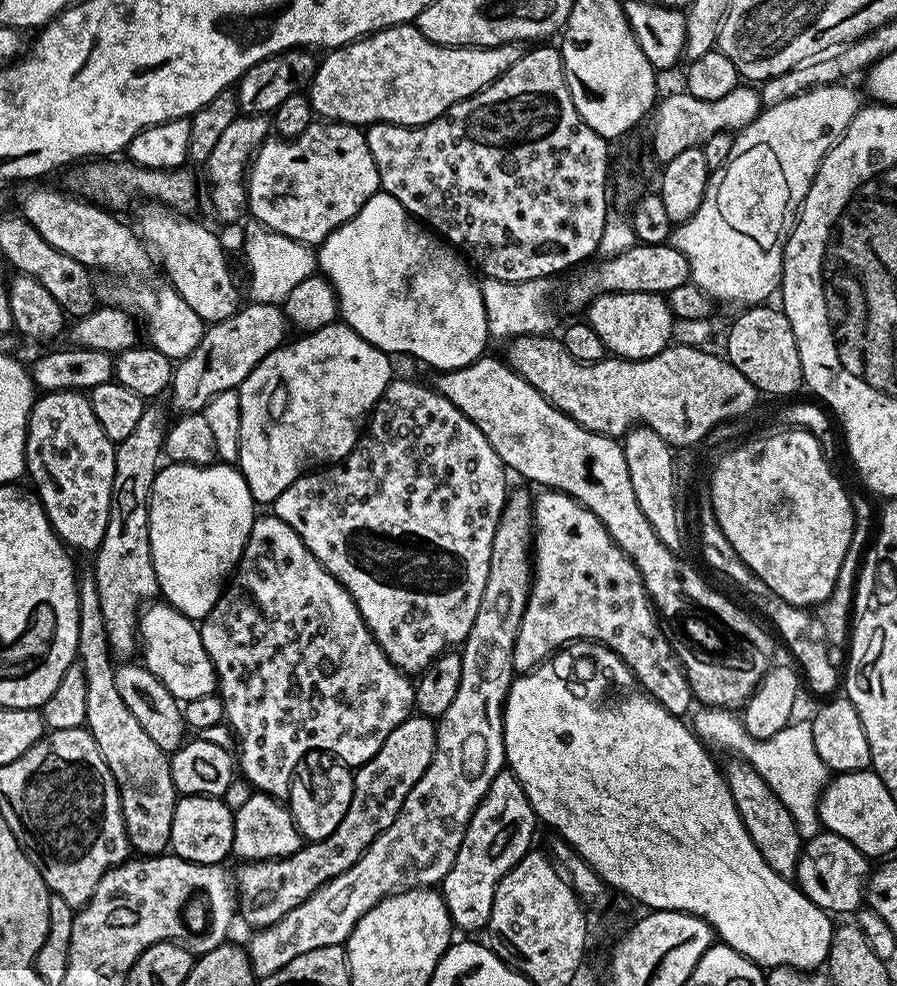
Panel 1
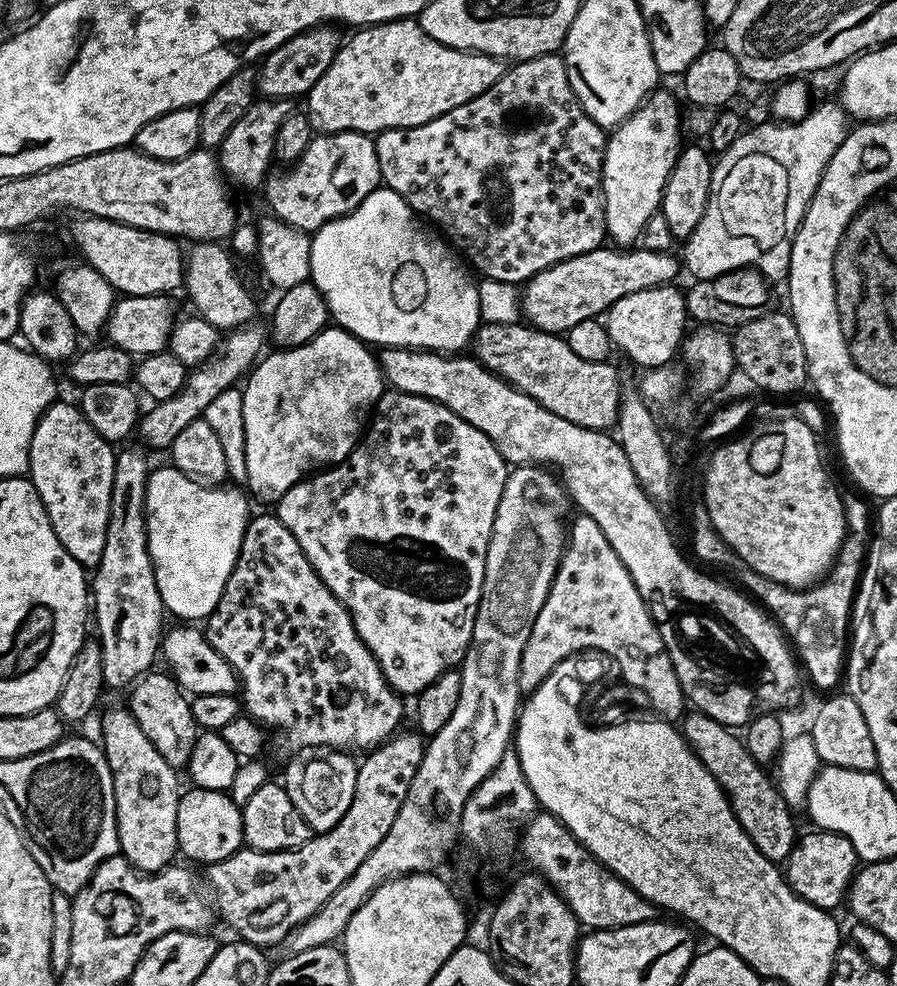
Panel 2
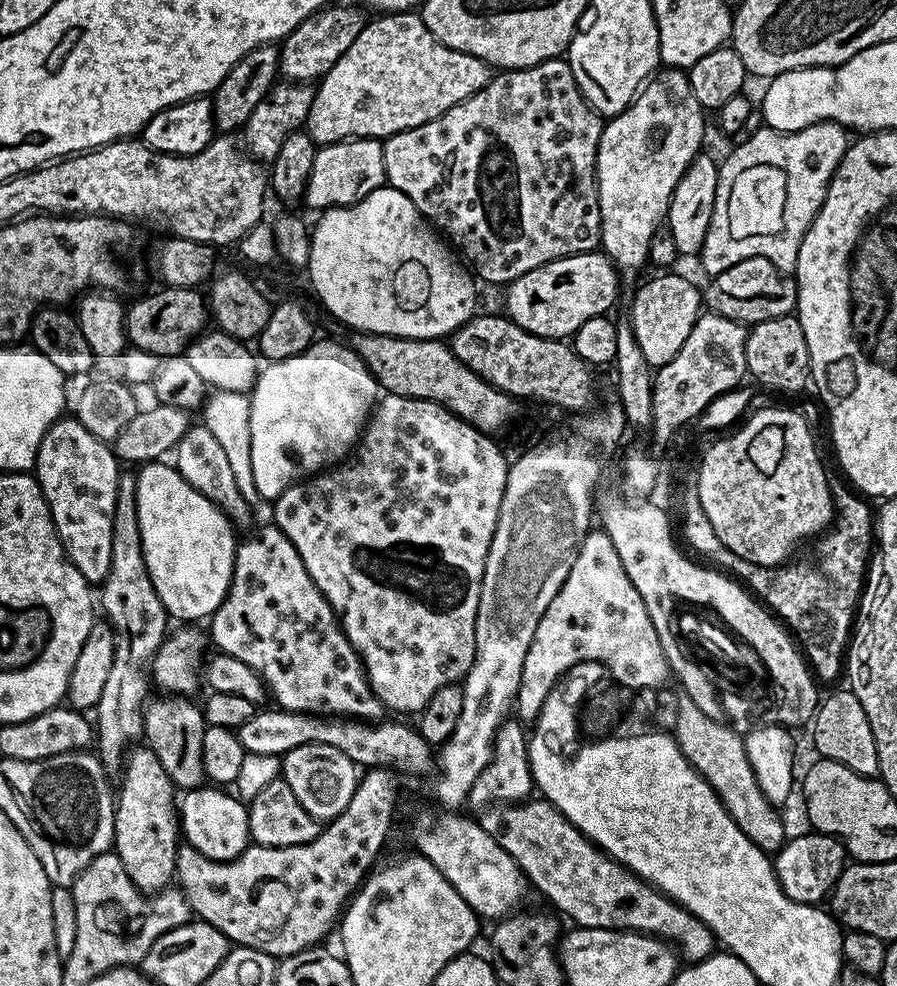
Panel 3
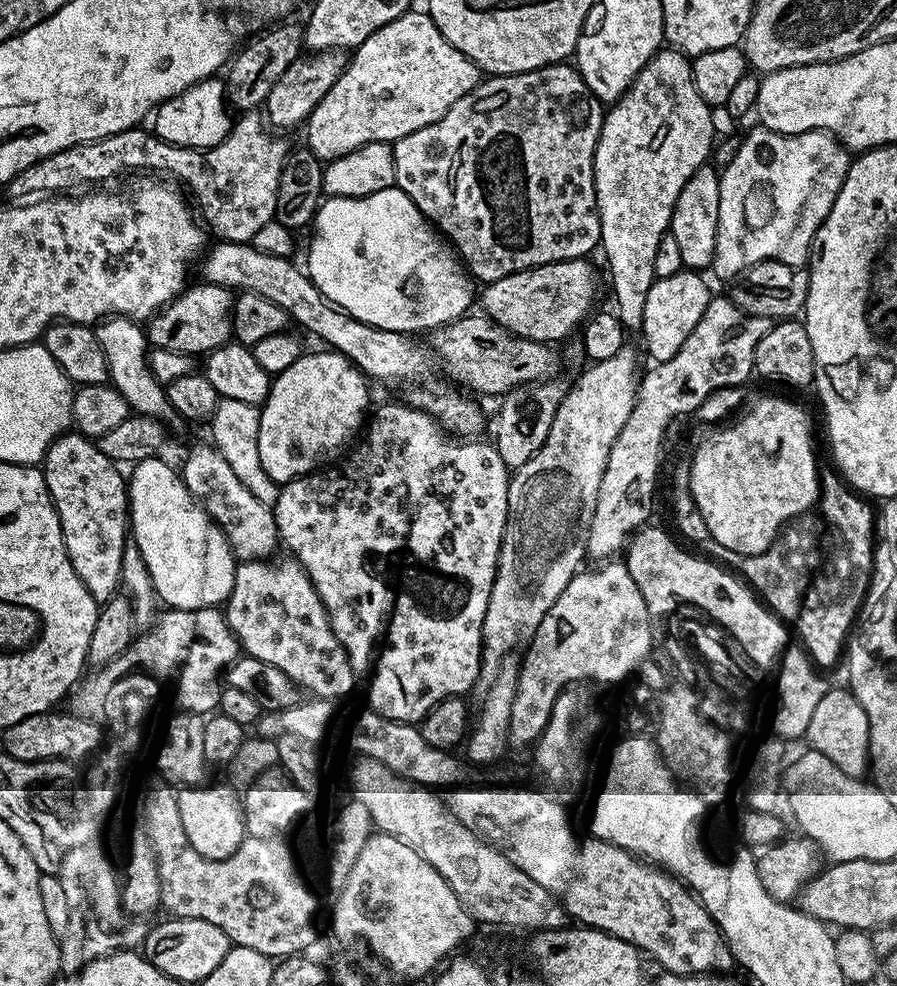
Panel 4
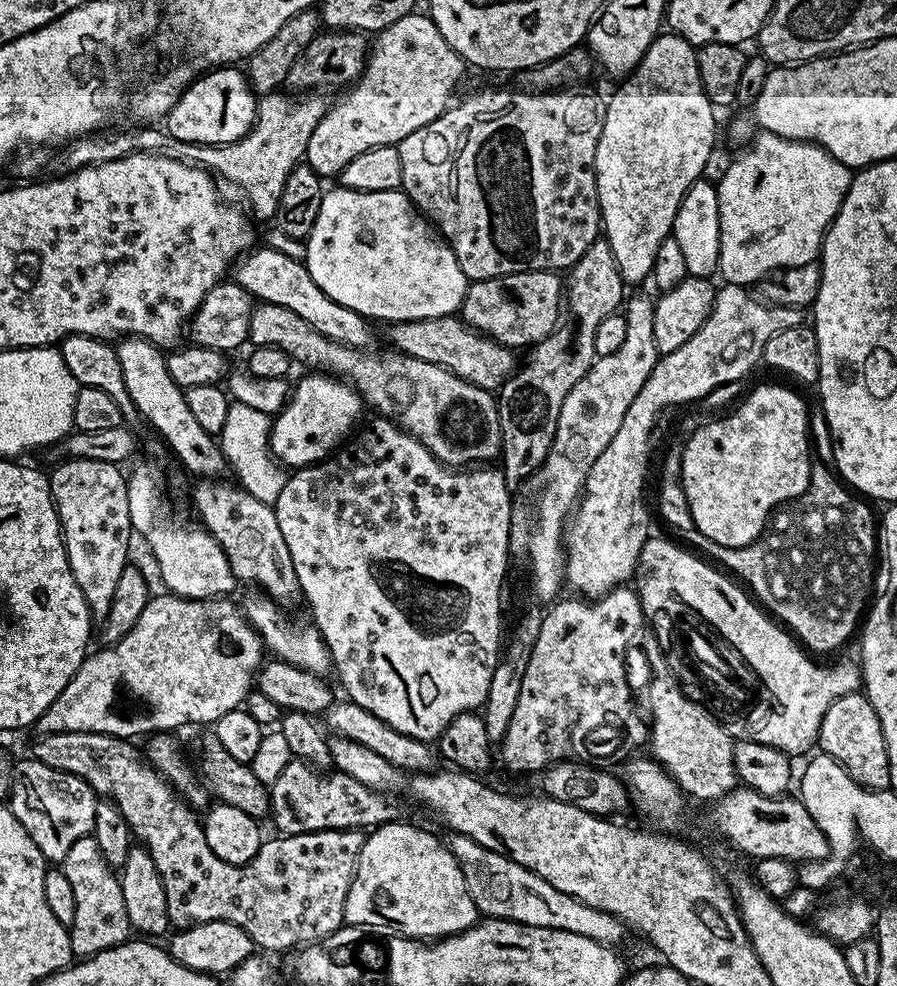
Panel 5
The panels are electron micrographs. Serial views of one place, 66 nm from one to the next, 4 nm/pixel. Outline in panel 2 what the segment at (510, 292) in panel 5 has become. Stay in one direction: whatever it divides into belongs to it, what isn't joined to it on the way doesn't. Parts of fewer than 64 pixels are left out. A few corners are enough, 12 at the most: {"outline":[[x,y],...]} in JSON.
{"outline":[[601,246],[523,285],[523,319],[567,334],[672,284],[671,251]]}

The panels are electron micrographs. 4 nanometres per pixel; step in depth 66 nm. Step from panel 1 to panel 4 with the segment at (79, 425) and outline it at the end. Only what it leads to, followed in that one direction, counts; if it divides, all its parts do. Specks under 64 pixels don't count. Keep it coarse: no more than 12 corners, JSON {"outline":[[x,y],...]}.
{"outline":[[75,430],[42,461],[62,538],[97,602],[117,595],[125,473]]}

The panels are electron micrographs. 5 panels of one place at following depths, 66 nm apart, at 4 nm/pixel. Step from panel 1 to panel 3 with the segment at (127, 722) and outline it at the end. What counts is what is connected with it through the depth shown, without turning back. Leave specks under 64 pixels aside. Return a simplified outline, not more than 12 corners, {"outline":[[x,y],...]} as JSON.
{"outline":[[147,746],[127,753],[116,856],[145,894],[176,875],[178,796]]}

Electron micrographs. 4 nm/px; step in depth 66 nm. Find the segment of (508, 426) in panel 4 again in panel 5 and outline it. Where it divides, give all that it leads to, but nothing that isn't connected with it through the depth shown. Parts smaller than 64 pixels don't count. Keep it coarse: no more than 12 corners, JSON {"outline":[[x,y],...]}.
{"outline":[[608,241],[566,276],[559,324],[498,390],[500,468],[519,489],[552,451],[594,330],[626,285]]}

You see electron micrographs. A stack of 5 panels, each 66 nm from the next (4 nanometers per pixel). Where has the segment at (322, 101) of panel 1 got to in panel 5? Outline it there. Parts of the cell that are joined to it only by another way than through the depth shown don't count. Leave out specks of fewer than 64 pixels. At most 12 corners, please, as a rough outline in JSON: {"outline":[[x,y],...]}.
{"outline":[[431,15],[375,33],[303,159],[336,178],[446,111],[464,59]]}

